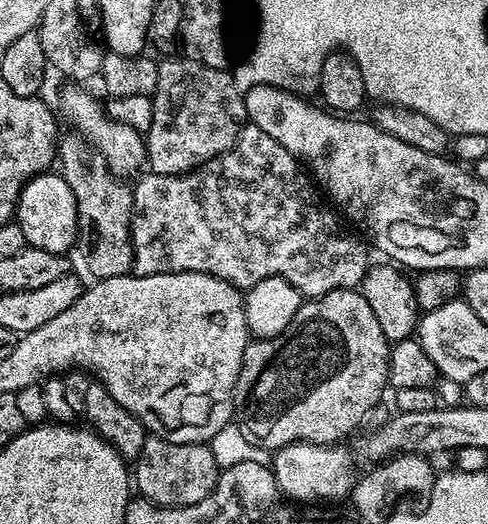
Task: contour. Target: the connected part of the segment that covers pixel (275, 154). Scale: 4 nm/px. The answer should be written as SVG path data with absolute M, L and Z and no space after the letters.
M246 124L241 134L237 136L237 141L233 147L228 149L222 157L216 157L214 161L209 161L208 164L201 166L200 169L193 170L192 173L159 175L152 171L146 172L144 175L138 176L133 185L133 222L131 223L131 235L133 236L132 272L138 277L159 275L160 273L202 273L203 275L211 275L212 277L223 279L242 291L249 290L251 286L263 279L282 277L287 279L287 283L291 283L293 287L298 289L302 298L305 299L322 297L336 289L357 289L361 282L365 280L365 274L371 268L371 260L369 261L368 255L365 254L365 245L355 234L348 233L345 230L346 222L328 204L325 206L321 202L322 194L318 192L315 185L315 190L313 190L312 184L314 185L314 182L311 180L310 174L303 168L302 162L294 157L291 151L287 151L287 147L283 147L283 143L271 139L271 135L267 135L267 131L259 131L259 127L251 124Z

